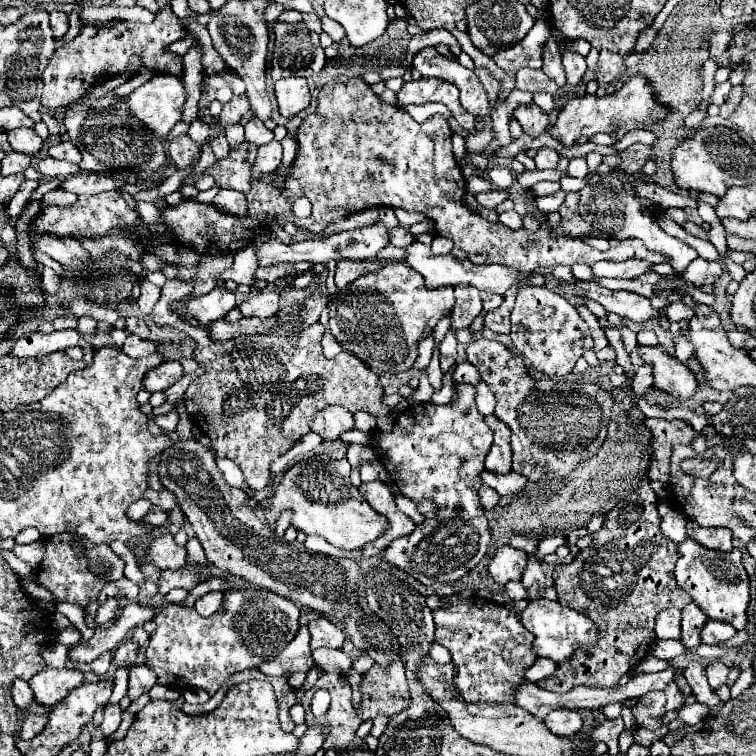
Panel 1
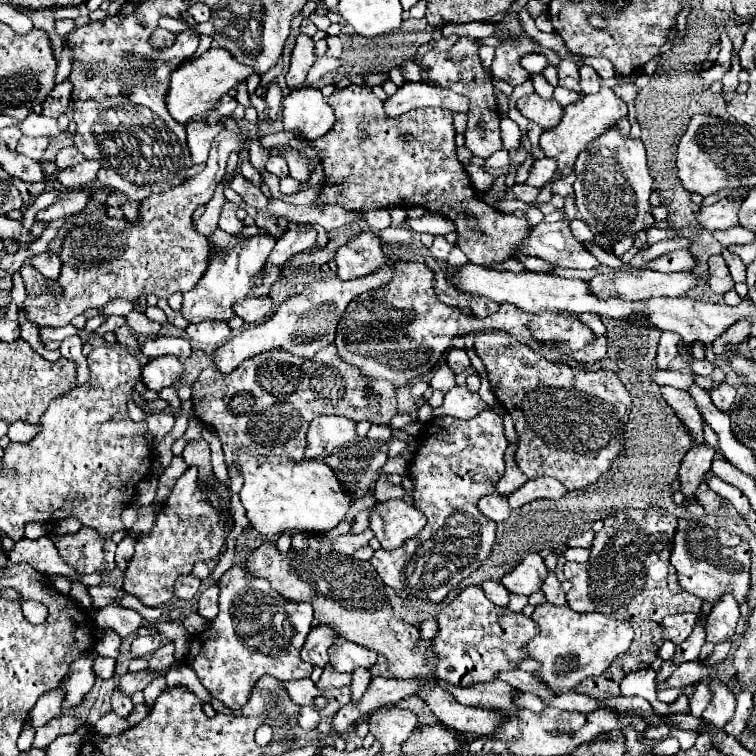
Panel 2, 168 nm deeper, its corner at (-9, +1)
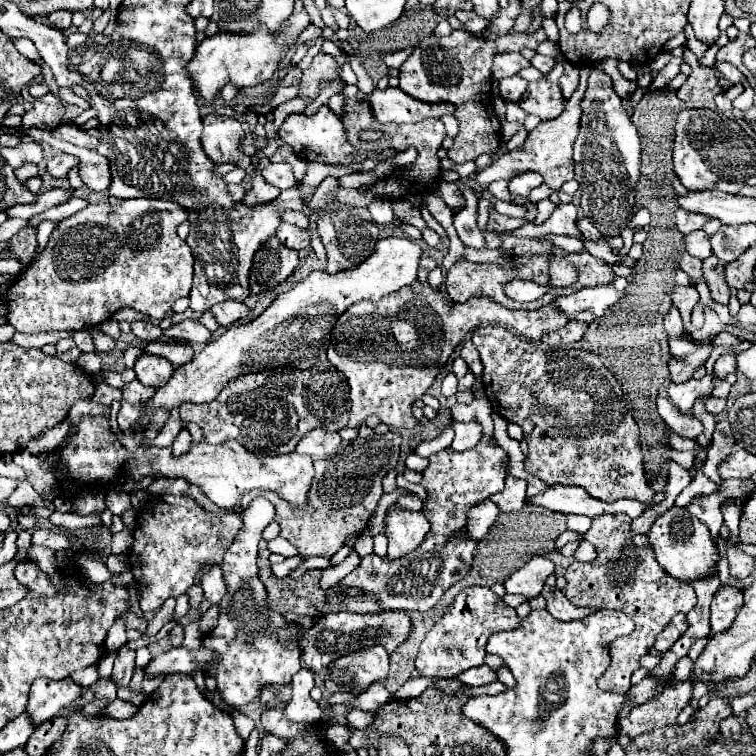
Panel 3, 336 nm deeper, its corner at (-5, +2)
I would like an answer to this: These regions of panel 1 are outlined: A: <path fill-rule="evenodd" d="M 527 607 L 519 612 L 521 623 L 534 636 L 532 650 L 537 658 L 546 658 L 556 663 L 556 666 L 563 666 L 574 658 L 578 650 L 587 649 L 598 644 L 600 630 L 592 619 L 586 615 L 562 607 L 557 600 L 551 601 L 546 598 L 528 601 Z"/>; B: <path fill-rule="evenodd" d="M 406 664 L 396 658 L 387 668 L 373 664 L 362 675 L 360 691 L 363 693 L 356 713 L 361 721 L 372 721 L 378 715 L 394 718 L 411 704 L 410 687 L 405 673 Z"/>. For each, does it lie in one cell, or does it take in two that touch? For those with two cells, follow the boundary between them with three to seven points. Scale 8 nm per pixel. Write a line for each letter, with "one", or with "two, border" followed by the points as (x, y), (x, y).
A: one
B: one

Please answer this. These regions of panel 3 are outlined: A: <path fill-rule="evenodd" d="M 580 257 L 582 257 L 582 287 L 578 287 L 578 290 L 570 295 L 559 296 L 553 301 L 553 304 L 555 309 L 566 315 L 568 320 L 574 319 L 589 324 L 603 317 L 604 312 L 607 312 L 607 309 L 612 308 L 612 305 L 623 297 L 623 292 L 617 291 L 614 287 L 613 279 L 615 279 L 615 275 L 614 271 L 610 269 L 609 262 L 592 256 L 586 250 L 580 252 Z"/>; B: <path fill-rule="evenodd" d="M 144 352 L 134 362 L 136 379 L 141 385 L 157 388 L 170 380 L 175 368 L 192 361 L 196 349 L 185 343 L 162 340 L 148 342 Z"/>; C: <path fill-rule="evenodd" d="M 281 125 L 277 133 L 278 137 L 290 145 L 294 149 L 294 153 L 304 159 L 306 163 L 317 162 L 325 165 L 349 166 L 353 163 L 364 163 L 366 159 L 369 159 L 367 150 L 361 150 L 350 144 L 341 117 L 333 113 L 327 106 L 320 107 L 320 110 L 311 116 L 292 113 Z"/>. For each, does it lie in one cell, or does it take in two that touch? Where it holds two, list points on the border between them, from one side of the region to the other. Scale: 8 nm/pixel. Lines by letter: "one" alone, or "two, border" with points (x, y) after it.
A: two, border (612, 282), (584, 286), (578, 290)
B: two, border (145, 354), (163, 356), (175, 367)
C: one

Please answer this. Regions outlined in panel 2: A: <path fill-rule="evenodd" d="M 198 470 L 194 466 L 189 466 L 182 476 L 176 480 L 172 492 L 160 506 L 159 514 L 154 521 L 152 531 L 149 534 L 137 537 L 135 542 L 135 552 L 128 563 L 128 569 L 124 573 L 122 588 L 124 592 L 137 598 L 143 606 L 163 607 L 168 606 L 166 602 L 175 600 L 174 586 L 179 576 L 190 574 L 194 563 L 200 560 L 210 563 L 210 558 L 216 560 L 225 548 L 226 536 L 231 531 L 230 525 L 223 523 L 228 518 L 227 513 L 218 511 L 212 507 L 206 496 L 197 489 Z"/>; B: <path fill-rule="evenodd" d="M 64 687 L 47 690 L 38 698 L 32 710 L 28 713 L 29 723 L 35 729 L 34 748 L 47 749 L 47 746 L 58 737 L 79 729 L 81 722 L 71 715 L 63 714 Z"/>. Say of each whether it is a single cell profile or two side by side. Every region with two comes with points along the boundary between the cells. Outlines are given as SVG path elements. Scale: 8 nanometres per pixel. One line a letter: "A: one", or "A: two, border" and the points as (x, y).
A: one
B: two, border (63, 714), (56, 715), (35, 729)

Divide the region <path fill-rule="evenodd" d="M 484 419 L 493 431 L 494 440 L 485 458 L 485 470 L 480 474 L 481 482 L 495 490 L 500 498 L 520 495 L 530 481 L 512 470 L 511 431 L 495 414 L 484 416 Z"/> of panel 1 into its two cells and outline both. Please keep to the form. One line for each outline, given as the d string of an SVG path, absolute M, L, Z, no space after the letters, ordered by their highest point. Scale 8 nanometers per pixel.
M495 414L484 416L486 425L494 434L493 444L485 458L485 470L492 474L506 474L512 471L511 431Z
M484 470L480 474L480 478L482 484L488 485L488 487L491 487L491 490L495 490L496 494L500 495L500 498L510 498L512 495L520 495L525 486L530 483L527 477L513 470L506 474L492 474Z

